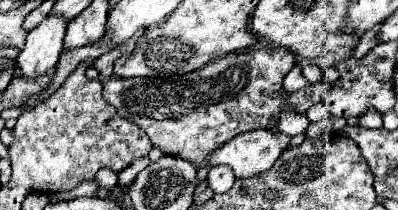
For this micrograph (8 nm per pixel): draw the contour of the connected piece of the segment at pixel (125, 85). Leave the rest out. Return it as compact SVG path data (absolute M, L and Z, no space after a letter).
M269 46L245 54L227 54L201 70L173 78L111 76L103 84L103 96L115 106L119 116L143 128L153 146L197 166L197 178L203 180L211 168L207 164L209 154L233 136L255 128L275 128L283 110L305 114L313 104L321 102L327 92L327 84L323 82L309 84L295 94L283 92L283 78L293 66L293 52Z

